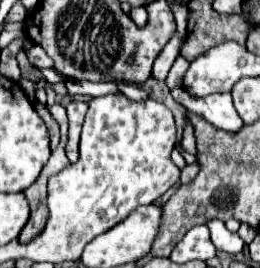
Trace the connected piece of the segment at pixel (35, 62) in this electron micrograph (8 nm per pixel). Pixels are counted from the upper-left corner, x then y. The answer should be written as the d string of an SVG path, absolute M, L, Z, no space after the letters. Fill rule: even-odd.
M32 46L30 50L26 50L26 56L28 56L28 62L30 62L34 68L38 68L38 70L42 70L42 68L52 68L52 60L46 56L46 52L44 52L42 46Z

